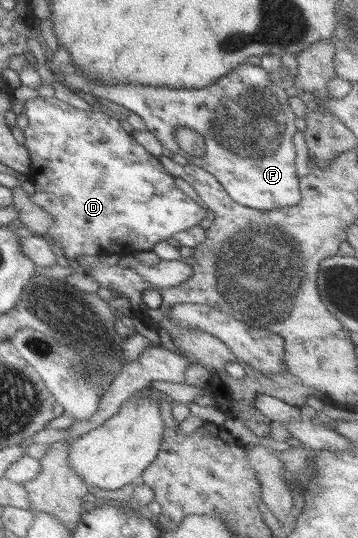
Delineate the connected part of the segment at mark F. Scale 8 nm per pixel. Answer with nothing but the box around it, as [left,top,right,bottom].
[56,64,302,211]

